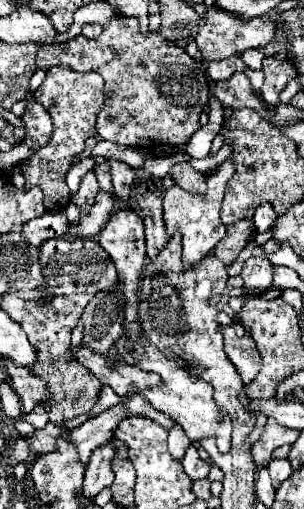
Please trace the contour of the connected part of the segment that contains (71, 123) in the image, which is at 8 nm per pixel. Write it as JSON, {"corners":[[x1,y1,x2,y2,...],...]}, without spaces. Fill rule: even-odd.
{"corners":[[57,65,47,71,47,79,41,89,35,91,35,99,47,109,53,119,53,135,31,159,19,163,19,171,25,177,25,187,41,187,47,211,63,211,69,201,65,175,73,155,85,149,85,141,95,135,97,111,103,105,103,79,95,71,79,73,67,65]]}

